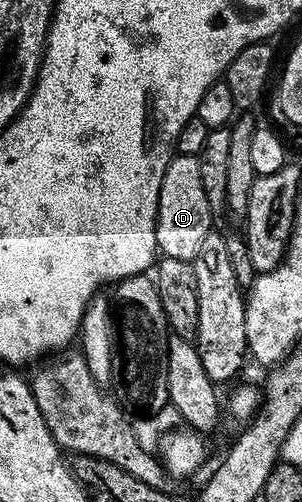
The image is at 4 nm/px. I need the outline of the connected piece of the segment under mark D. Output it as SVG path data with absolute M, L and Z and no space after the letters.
M175 155L164 170L164 182L160 182L156 222L158 252L162 256L192 262L196 258L196 250L200 247L200 242L204 242L204 234L212 231L210 219L212 213L208 206L208 198L204 194L204 182L200 182L198 157Z

